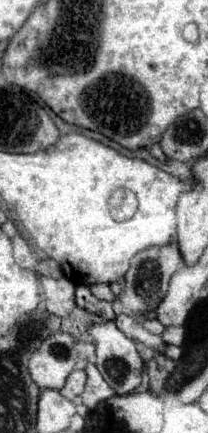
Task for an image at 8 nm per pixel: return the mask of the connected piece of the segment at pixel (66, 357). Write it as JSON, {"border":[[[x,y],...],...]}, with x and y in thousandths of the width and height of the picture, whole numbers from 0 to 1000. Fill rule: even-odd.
{"border":[[[308,764],[221,778],[144,824],[144,866],[192,898],[298,898],[365,843],[365,788]]]}

